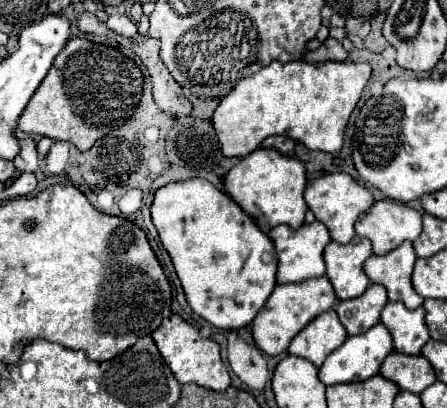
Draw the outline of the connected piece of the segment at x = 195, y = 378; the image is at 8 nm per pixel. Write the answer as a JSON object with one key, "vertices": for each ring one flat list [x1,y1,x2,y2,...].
{"vertices":[[180,315,166,317,162,325,152,333,152,339,164,357,166,365,172,369,178,383,196,383,214,391,224,391,230,385,228,369,220,357,220,347,214,339,202,337,190,323,186,323]]}

